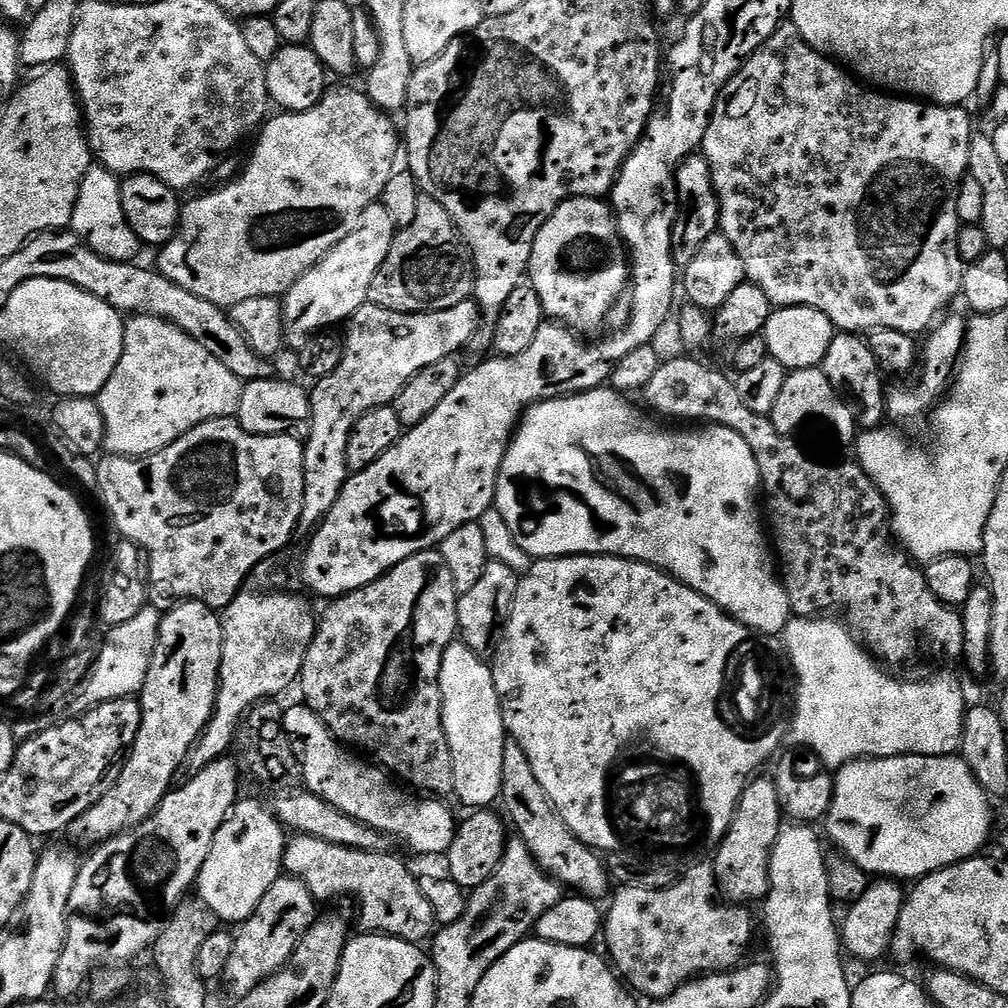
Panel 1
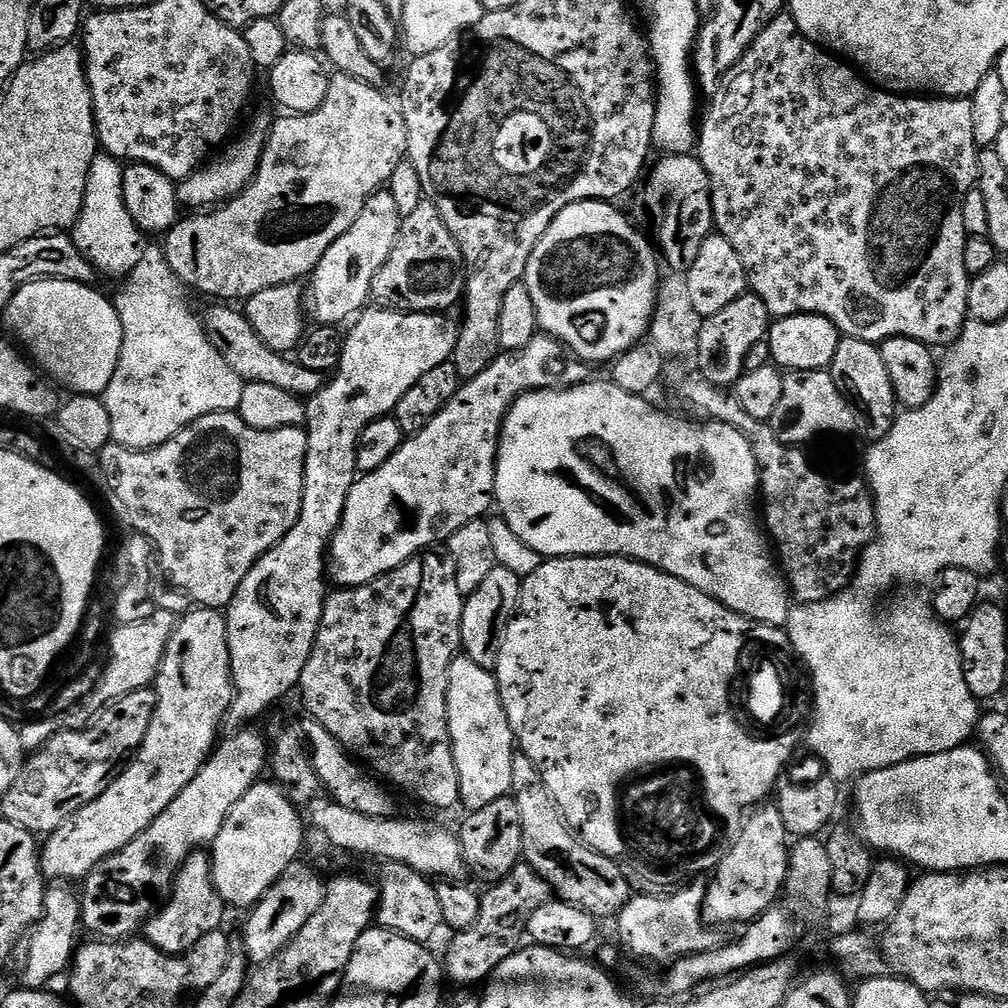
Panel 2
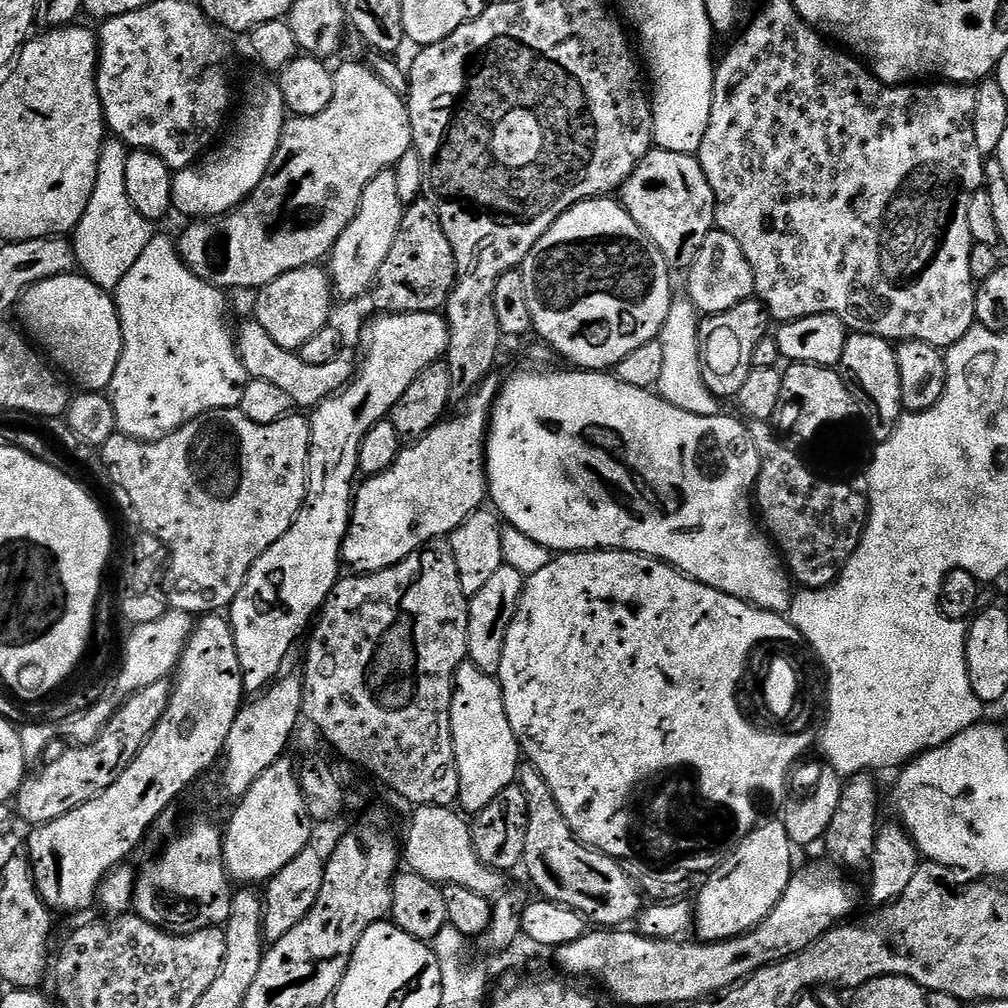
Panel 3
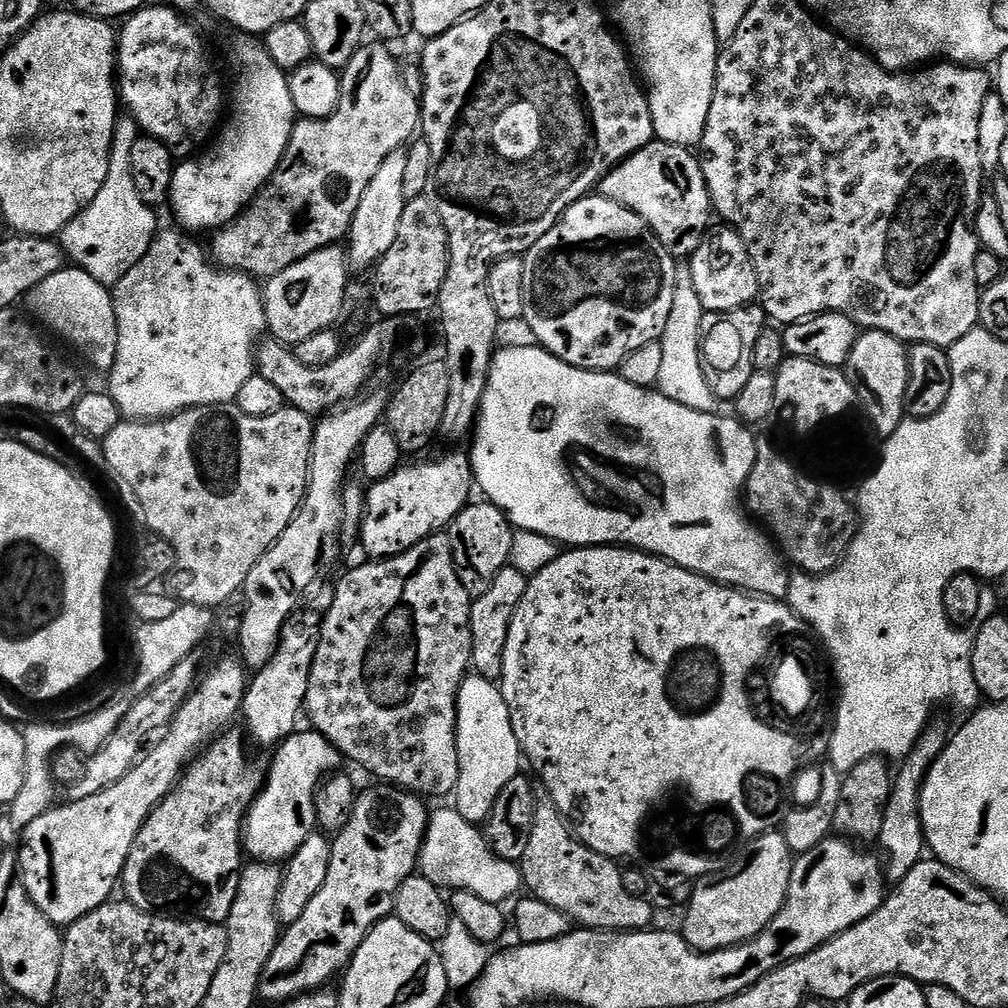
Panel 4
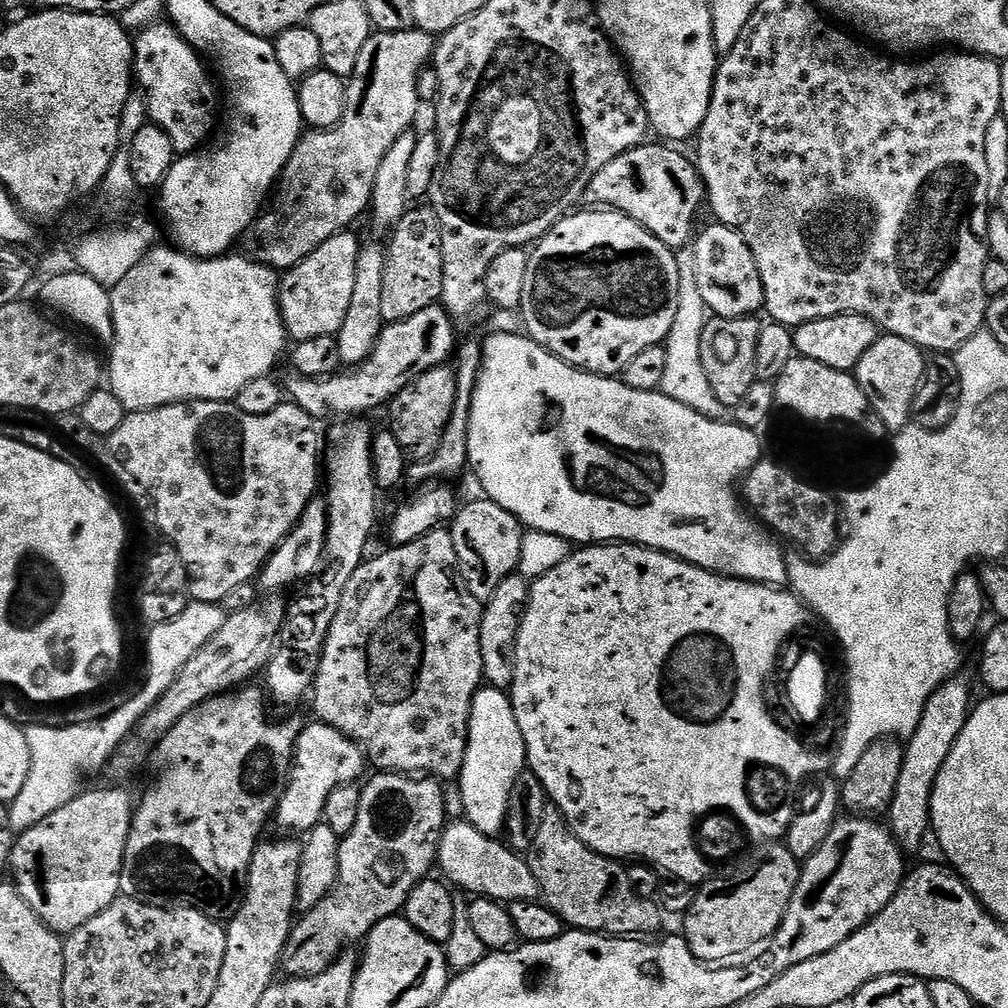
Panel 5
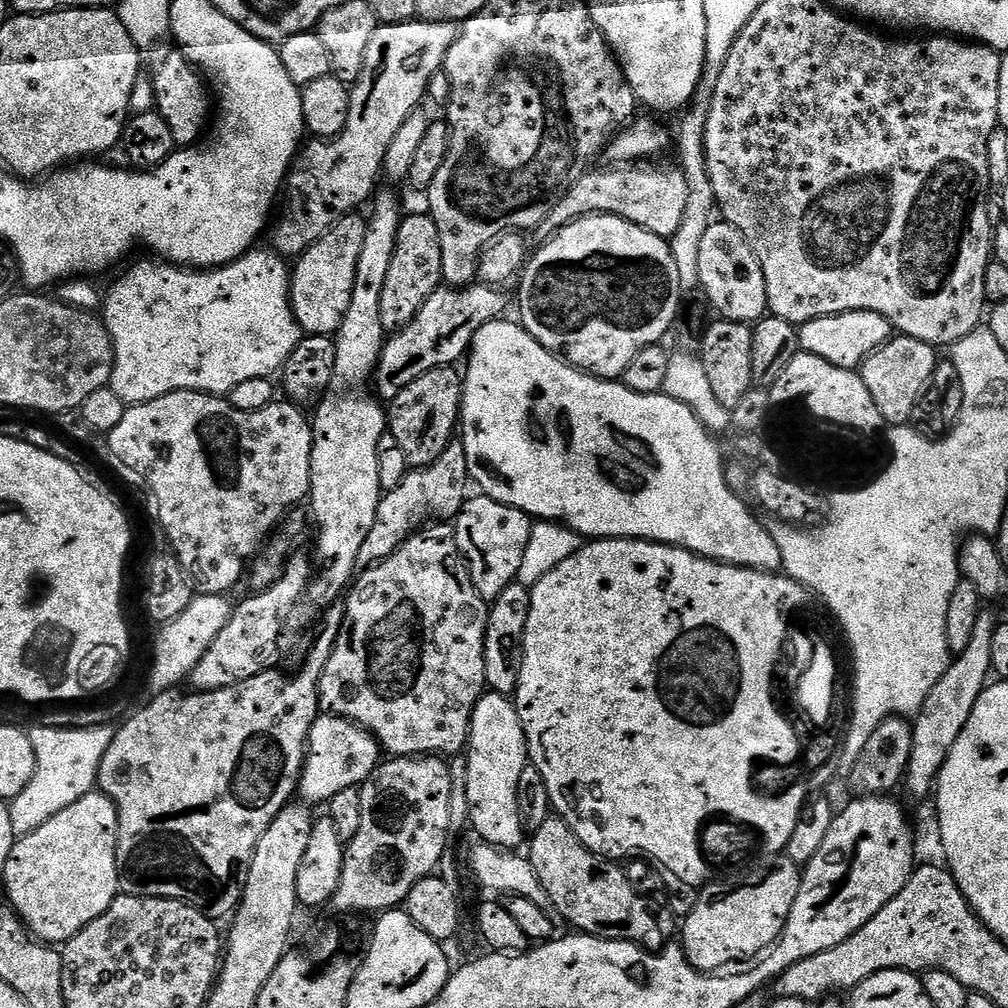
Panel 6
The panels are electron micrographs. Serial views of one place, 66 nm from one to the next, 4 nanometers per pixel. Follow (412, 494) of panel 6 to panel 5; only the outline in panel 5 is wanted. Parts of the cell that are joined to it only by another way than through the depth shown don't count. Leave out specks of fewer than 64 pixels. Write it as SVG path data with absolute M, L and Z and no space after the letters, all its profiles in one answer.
M468 340L459 345L454 353L454 371L456 373L456 389L454 390L454 410L450 414L450 422L446 422L446 430L442 430L442 438L438 438L438 446L434 454L427 460L409 463L406 476L416 482L448 482L451 476L459 474L468 463L468 435L470 434L470 406L474 402L474 390L478 386L478 378L484 361L484 349L481 341Z

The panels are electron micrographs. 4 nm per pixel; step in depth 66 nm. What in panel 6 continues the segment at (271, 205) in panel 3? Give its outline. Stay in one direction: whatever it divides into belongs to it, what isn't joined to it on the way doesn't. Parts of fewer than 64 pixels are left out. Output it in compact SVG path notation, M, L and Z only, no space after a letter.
M419 18L408 20L404 24L380 24L374 30L374 38L370 38L370 46L366 46L366 62L362 62L362 74L350 91L350 114L348 124L339 136L331 138L312 138L301 147L297 157L288 170L286 196L288 192L288 209L280 221L271 225L271 247L285 258L298 258L307 248L314 246L344 216L351 216L357 211L359 204L367 205L377 191L376 179L381 179L384 171L386 150L390 150L390 142L394 142L394 134L398 134L402 122L410 118L412 113L421 107L420 99L428 92L428 83L437 75L441 75L444 59L450 46L456 41L458 28L446 22L430 22Z

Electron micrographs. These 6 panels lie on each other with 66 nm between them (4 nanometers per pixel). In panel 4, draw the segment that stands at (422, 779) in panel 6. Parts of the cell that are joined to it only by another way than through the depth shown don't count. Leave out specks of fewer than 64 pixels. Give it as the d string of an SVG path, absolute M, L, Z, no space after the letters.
M376 786L368 788L356 797L356 805L350 814L350 822L341 832L335 833L331 841L330 870L326 870L326 882L322 882L322 890L314 894L310 906L302 913L298 922L287 925L283 929L280 941L274 946L274 954L270 954L270 962L266 962L264 976L260 979L261 1001L269 1000L276 1006L296 996L304 996L307 992L323 989L332 979L339 977L352 963L352 956L362 946L369 930L379 920L387 920L393 915L396 906L396 895L406 882L417 871L420 862L420 847L424 844L424 834L428 829L430 808L415 792L406 792L395 786Z

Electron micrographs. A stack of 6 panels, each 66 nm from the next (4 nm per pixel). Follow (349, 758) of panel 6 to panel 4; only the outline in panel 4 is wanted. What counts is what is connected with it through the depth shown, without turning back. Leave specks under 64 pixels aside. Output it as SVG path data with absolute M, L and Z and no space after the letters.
M307 731L293 732L275 749L276 757L272 764L270 760L264 787L256 795L256 800L248 812L242 847L253 861L287 861L296 853L298 846L302 846L302 842L306 842L306 838L310 838L317 831L318 785L325 777L339 769L336 767L342 764L342 757L339 750L321 732Z

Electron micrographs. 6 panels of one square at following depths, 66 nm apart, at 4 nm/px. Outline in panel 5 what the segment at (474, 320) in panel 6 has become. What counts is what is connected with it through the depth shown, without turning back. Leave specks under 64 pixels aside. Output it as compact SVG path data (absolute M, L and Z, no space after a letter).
M439 303L432 304L426 310L418 310L418 314L405 320L385 324L376 340L376 345L360 364L345 367L339 372L332 373L331 376L289 375L288 384L286 380L287 395L289 392L292 395L289 396L291 403L300 405L300 408L306 410L306 414L310 414L317 422L328 420L331 416L352 418L355 417L352 416L355 412L372 412L380 407L383 409L415 376L421 376L426 370L439 368L449 363L450 357L458 347L456 328L452 324L455 324L453 317L449 316L448 311Z

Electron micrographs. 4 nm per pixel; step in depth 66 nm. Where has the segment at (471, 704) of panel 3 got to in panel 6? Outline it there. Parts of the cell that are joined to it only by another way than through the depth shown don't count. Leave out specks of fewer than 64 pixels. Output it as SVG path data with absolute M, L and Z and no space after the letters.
M489 691L472 707L467 756L464 796L468 799L468 816L472 819L473 830L485 844L492 844L495 848L519 849L525 843L526 829L517 812L518 778L530 761L522 722L516 713L515 703L509 697Z

